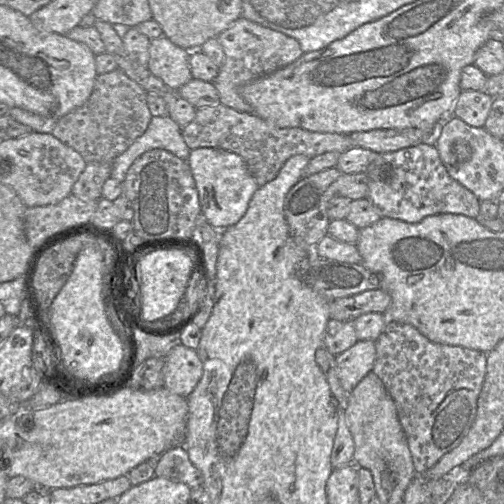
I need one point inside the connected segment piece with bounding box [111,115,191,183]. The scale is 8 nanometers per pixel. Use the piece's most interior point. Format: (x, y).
(163, 132)

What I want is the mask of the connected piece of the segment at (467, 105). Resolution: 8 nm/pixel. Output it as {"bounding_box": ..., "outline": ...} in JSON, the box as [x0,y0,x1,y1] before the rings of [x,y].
{"bounding_box":[451,90,493,127],"outline":[[[464,90],[458,96],[451,115],[472,127],[484,127],[493,98],[483,91]]]}

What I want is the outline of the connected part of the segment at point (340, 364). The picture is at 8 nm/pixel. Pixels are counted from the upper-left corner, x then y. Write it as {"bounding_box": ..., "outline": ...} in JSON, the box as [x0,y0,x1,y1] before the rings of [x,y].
{"bounding_box":[336,340,376,394],"outline":[[[358,340],[349,349],[336,356],[337,375],[346,394],[371,371],[376,360],[375,341]]]}

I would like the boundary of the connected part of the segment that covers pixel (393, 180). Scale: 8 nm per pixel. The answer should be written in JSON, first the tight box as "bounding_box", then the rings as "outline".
{"bounding_box":[366,142,480,223],"outline":[[[432,142],[379,153],[366,170],[368,199],[382,217],[417,223],[436,214],[461,214],[469,218],[480,217],[480,200],[470,190],[448,174],[439,152]]]}

